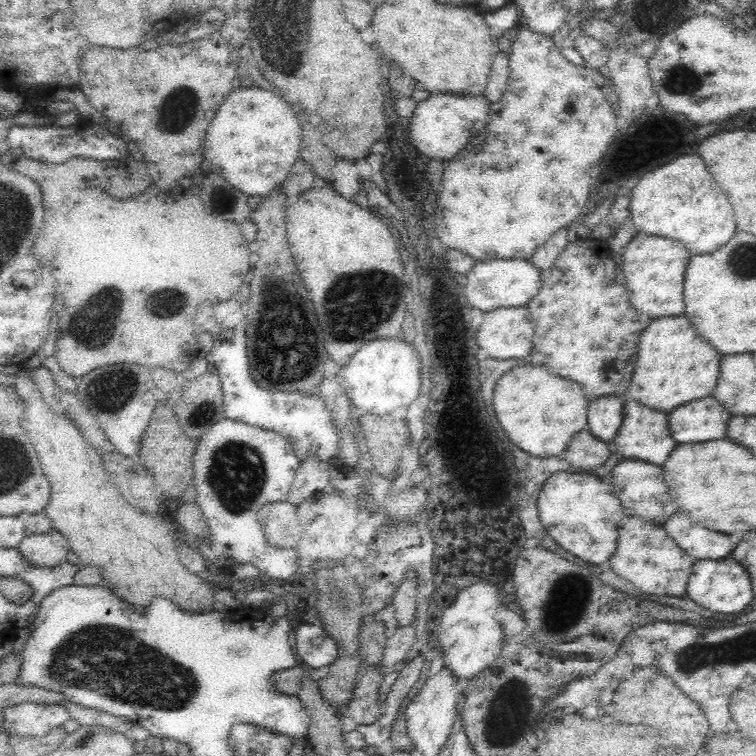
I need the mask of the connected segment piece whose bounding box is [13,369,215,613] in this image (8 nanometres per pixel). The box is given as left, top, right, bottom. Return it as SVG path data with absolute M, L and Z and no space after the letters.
M20 369L13 377L16 393L24 404L20 427L30 438L32 446L36 448L41 470L50 480L51 496L44 508L46 516L52 521L54 530L68 539L71 551L77 554L80 565L98 566L104 580L108 578L108 582L112 582L108 584L110 589L136 610L144 610L144 606L148 606L148 602L152 602L154 596L161 596L188 611L196 613L212 611L212 598L215 595L210 584L203 576L182 568L174 548L174 540L168 534L166 522L154 513L138 514L126 504L124 496L110 482L110 474L103 467L100 452L84 438L73 418L54 410L46 403L29 370Z

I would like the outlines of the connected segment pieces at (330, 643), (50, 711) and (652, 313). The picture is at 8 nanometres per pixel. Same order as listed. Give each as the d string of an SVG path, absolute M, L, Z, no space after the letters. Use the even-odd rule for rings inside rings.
M303 623L296 630L296 656L301 665L319 669L331 665L337 657L338 647L334 639L322 628Z
M23 702L16 706L7 706L3 711L3 732L7 735L42 736L70 719L69 712L62 704Z
M637 234L623 254L626 290L630 290L630 302L636 310L646 312L650 318L678 317L685 314L683 295L684 272L690 262L690 252L676 240L659 236Z

